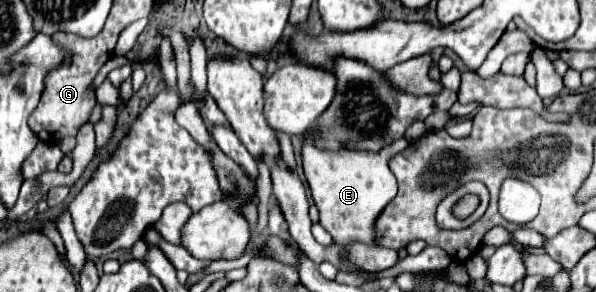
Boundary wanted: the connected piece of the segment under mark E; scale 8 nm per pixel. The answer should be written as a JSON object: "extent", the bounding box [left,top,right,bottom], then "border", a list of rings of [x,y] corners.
{"extent":[301,133,409,243],"border":[[[305,133],[303,147],[301,147],[301,161],[303,173],[307,177],[311,197],[319,209],[319,223],[331,233],[335,243],[353,243],[365,241],[375,243],[373,223],[377,215],[385,209],[385,205],[397,195],[397,181],[391,175],[389,160],[409,146],[405,138],[401,138],[391,145],[381,149],[379,153],[371,151],[357,151],[341,147],[339,151],[333,149],[319,149],[315,145],[313,135]]]}

